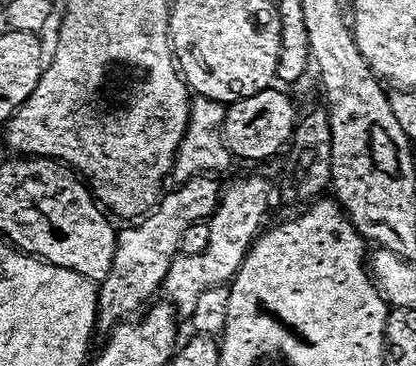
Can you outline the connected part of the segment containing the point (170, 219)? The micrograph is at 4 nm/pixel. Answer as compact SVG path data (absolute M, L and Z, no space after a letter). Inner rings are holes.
M207 173L190 176L180 187L171 192L168 190L138 221L118 228L113 265L97 287L97 327L100 332L109 333L116 323L138 312L158 296L155 294L164 286L170 263L180 254L185 229L209 220L219 206L221 183L215 179L218 178Z

